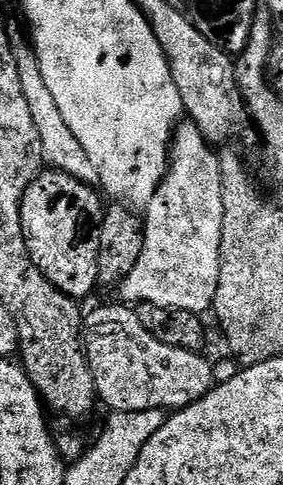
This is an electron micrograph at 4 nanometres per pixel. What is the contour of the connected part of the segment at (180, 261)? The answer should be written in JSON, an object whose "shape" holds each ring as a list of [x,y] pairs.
{"shape":[[[184,120],[175,126],[165,179],[145,210],[141,259],[137,259],[137,267],[118,285],[117,293],[124,297],[120,298],[135,307],[206,314],[206,309],[208,312],[214,306],[217,295],[224,219],[219,153],[192,121]]]}

